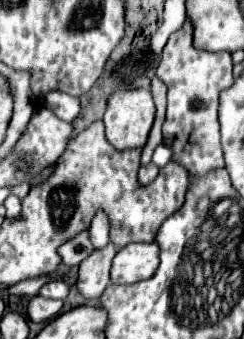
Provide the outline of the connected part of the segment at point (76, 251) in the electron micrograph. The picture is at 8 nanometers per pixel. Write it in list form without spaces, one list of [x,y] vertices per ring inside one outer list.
[[[82,230],[80,234],[76,234],[74,238],[70,238],[68,242],[64,242],[58,248],[58,254],[60,254],[60,258],[66,266],[78,266],[92,252],[94,252],[94,246],[90,242],[90,232],[88,230]]]

